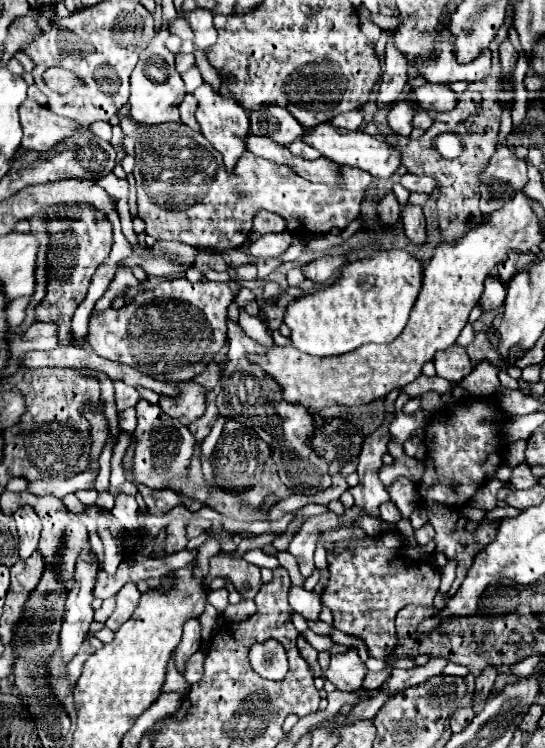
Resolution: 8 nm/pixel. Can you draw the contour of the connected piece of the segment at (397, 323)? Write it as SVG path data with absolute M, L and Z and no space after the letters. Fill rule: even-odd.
M404 250L372 252L366 260L350 262L336 284L286 306L284 324L290 328L290 342L312 356L338 356L370 342L388 344L404 330L420 284L422 270L414 256Z

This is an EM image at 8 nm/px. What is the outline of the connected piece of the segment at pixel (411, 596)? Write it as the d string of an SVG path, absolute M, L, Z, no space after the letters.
M384 532L374 538L358 540L340 556L332 556L332 544L328 544L330 578L322 592L322 604L330 608L334 628L366 640L372 658L384 658L394 648L396 612L408 604L432 604L440 586L440 570L436 570L432 564L390 568L388 560L398 556L400 548L400 532Z

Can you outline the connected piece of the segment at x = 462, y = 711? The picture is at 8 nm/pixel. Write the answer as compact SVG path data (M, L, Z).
M458 708L458 710L454 712L454 716L450 718L450 728L452 728L452 732L460 732L462 728L466 728L468 722L470 722L474 716L476 716L474 708Z

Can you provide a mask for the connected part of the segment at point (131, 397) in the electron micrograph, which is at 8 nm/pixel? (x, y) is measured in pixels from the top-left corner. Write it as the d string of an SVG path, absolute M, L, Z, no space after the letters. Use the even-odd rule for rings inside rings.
M114 380L114 398L116 398L116 412L122 414L128 408L134 408L136 402L140 400L140 394L134 386L124 384L122 380Z

